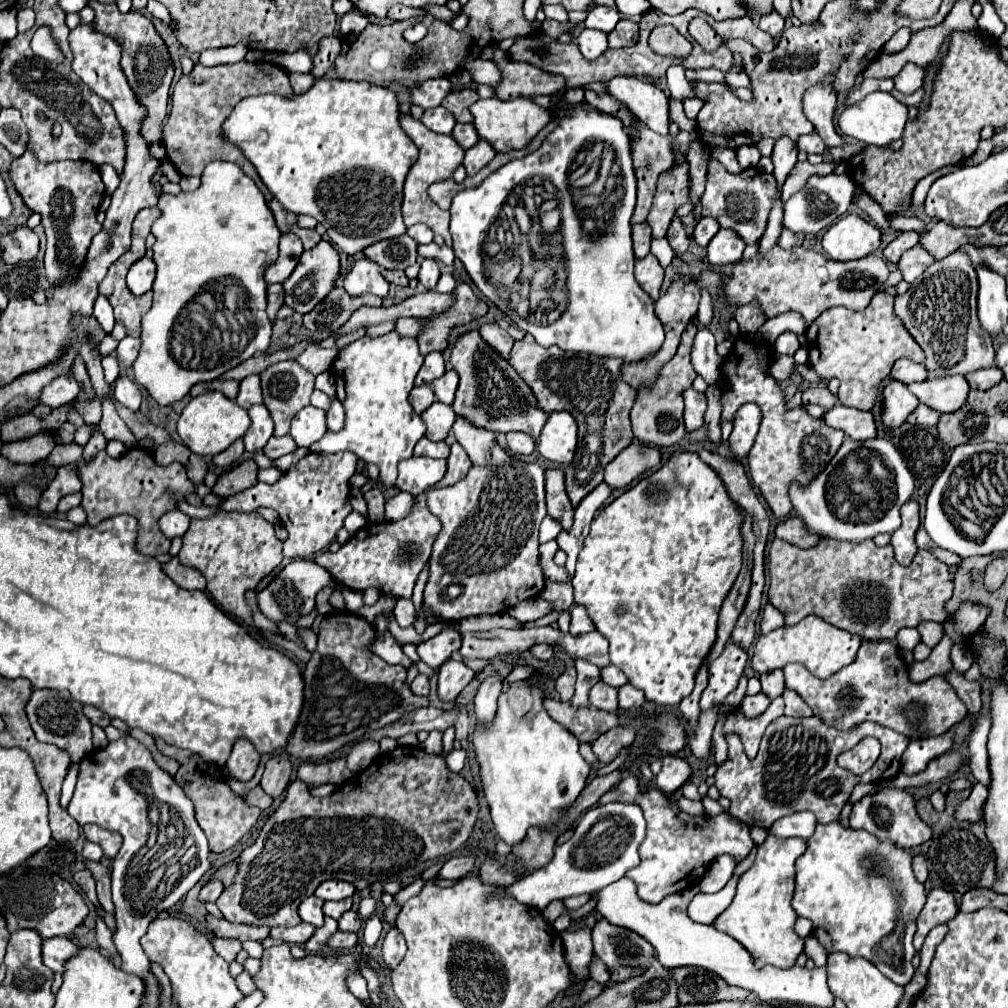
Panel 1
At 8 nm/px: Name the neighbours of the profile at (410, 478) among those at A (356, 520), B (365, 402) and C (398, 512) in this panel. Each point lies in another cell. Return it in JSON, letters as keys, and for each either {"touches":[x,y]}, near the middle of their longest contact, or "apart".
{"A":"apart","B":{"touches":[397,469]},"C":{"touches":[409,492]}}

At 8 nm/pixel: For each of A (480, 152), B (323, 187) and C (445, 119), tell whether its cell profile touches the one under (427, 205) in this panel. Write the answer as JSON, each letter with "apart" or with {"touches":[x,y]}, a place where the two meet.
{"A":{"touches":[463,158]},"B":{"touches":[409,168]},"C":{"touches":[433,130]}}

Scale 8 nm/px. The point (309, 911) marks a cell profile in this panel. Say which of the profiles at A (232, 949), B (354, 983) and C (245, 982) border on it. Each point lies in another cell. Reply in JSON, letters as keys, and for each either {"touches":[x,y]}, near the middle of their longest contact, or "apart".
{"A":"apart","B":"apart","C":"apart"}

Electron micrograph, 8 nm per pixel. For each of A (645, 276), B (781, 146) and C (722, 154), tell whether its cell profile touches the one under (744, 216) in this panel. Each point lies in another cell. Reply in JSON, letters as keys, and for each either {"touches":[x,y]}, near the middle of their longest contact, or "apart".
{"A":"apart","B":{"touches":[777,180]},"C":{"touches":[725,167]}}

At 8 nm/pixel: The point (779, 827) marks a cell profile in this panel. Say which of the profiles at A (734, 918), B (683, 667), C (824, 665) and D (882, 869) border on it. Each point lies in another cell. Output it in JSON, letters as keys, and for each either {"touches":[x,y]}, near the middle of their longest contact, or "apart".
{"A":{"touches":[788,837]},"B":"apart","C":"apart","D":{"touches":[813,832]}}

